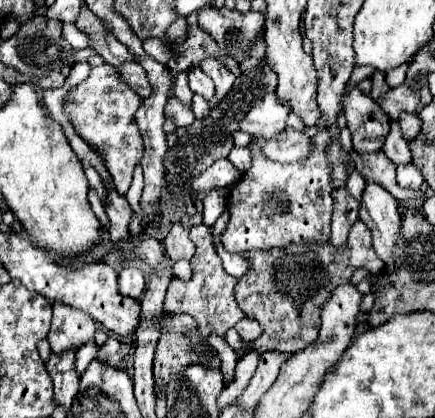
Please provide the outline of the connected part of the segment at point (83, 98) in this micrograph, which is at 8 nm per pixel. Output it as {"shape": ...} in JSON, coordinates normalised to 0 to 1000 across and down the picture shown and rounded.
{"shape":[[[234,153],[207,167],[202,187],[170,206],[152,230],[152,278],[170,297],[175,321],[198,330],[216,354],[225,354],[244,378],[244,402],[262,426],[262,450],[285,469],[299,450],[313,392],[326,383],[331,344],[317,301],[303,301],[313,263],[326,254],[326,234],[290,206],[253,153]]]}

